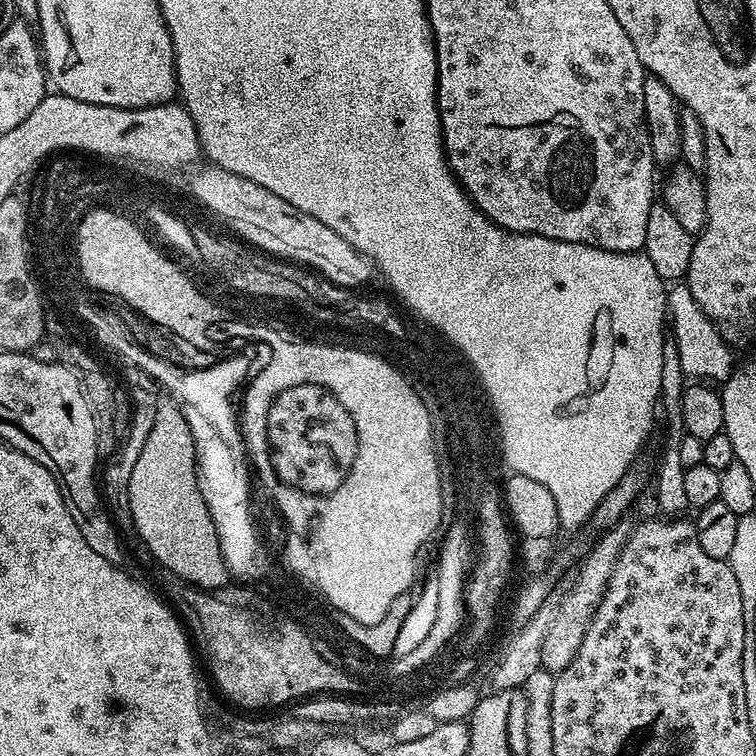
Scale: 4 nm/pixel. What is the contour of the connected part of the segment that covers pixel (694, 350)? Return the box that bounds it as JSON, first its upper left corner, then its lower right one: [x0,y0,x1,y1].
[668,284,734,384]

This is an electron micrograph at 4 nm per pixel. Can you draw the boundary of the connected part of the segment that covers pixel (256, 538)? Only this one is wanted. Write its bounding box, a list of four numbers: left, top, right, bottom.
[115,340,270,575]

